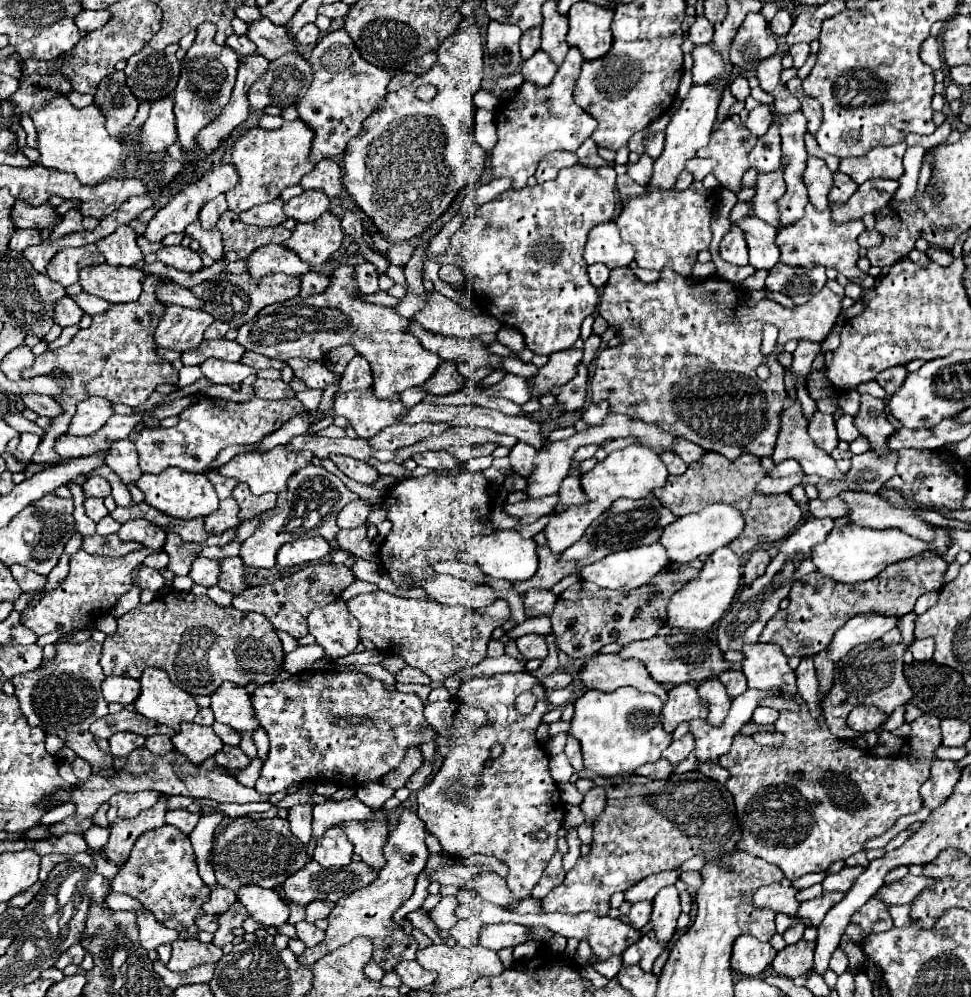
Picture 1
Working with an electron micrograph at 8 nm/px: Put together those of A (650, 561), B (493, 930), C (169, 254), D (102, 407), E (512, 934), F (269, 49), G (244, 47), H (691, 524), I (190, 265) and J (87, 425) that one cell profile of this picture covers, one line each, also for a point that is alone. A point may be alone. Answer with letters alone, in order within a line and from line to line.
A
B E
C I
D J
F
G
H

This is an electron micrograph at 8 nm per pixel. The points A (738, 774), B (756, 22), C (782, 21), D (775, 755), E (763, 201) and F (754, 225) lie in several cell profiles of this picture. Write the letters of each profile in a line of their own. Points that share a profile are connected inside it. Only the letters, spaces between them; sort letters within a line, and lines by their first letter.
A D
B
C
E
F

